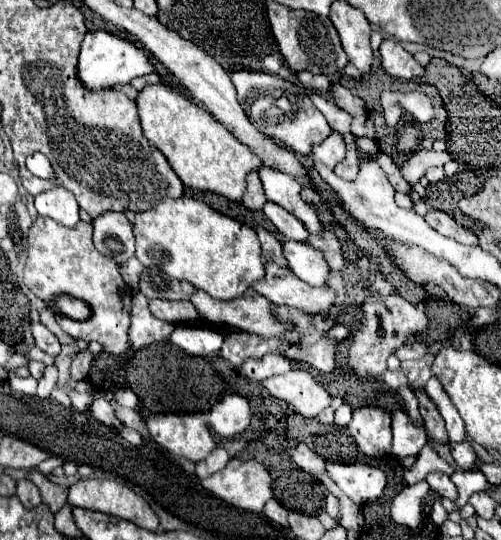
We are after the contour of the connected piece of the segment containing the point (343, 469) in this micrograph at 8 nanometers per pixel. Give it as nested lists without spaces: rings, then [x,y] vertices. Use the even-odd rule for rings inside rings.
[[[328,463],[326,471],[330,479],[358,505],[382,497],[382,491],[386,487],[386,475],[378,467],[366,463]]]

